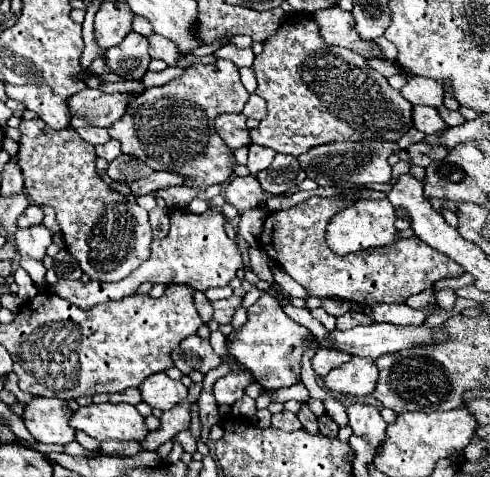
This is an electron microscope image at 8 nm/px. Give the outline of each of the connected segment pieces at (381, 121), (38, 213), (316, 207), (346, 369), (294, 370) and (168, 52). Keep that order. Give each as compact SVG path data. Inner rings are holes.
M314 18L298 22L286 20L278 34L264 42L264 50L254 58L252 68L258 80L256 94L268 102L268 116L256 130L250 130L254 144L268 146L282 154L300 156L314 146L336 140L362 142L368 138L384 138L386 142L398 142L412 128L412 104L400 94L400 90L394 90L388 80L370 68L362 56L346 48L328 46L320 36Z
M28 206L24 210L24 214L20 214L20 218L18 218L18 226L20 228L30 228L30 226L42 224L42 218L44 218L44 212L40 210L40 206Z
M312 196L290 210L268 214L264 220L262 248L268 252L274 248L274 260L306 288L308 296L316 298L340 298L358 304L404 304L408 296L420 294L432 288L440 278L460 278L464 270L448 256L424 246L420 238L401 238L382 248L368 248L348 256L336 256L324 242L328 220L338 210L350 206L355 200L318 198Z
M354 356L348 364L324 376L324 384L328 390L352 398L362 398L370 394L376 382L378 382L378 370L374 366L374 360L358 356Z
M262 292L262 296L248 308L246 324L230 334L228 348L236 362L252 372L258 384L262 384L266 390L278 390L300 382L300 356L306 334L308 330L304 326L296 324L282 312L274 296Z
M152 34L146 38L150 42L150 56L152 58L160 58L164 60L168 66L176 66L176 60L180 56L180 52L176 50L176 44L164 36Z

